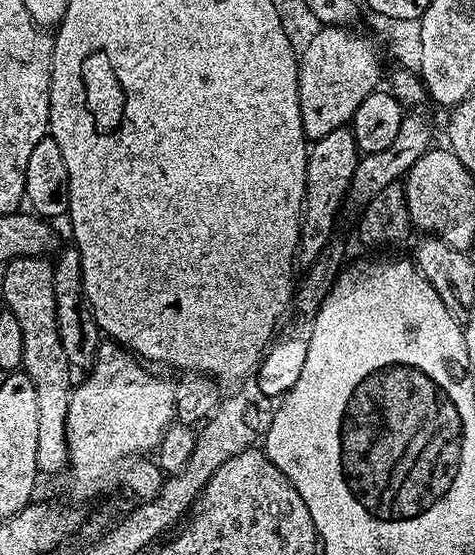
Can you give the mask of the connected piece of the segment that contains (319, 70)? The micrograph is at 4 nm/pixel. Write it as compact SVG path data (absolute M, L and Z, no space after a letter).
M328 25L317 30L319 33L311 39L306 45L306 50L301 50L300 60L298 63L298 90L300 91L300 119L302 126L306 132L307 138L311 142L324 139L324 135L332 135L332 131L349 126L353 122L356 115L356 107L360 107L360 103L364 103L364 99L368 99L370 93L375 92L379 88L378 80L382 77L382 61L378 58L378 53L374 50L374 45L366 37L361 37L358 33L353 33L355 30L350 27L343 27L340 25Z

